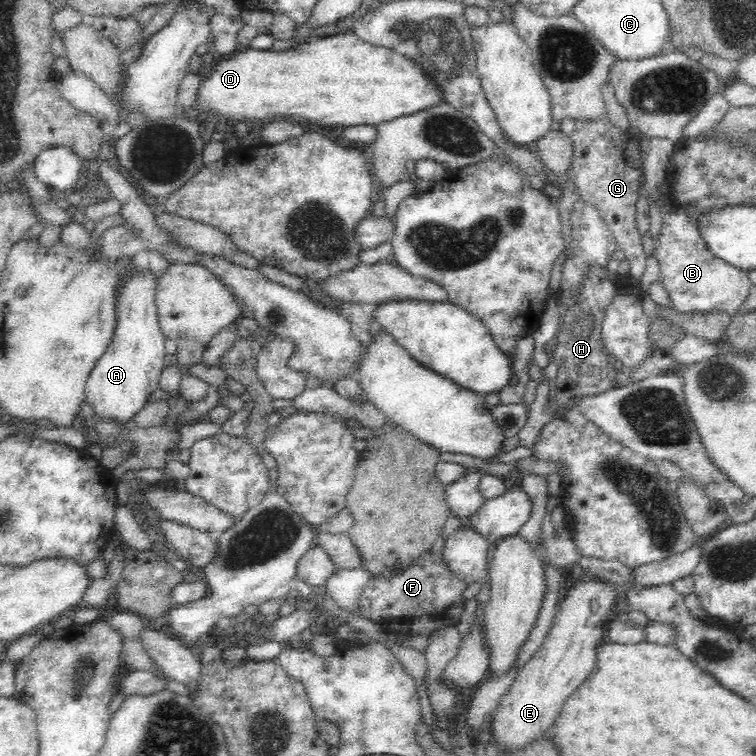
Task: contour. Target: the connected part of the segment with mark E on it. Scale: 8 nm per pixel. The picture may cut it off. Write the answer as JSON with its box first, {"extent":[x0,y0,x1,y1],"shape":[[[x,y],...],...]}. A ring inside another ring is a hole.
{"extent":[489,574,620,747],"shape":[[[586,574],[584,578],[574,580],[568,588],[562,590],[546,638],[540,648],[526,661],[526,664],[518,668],[512,684],[501,698],[499,706],[489,716],[491,729],[494,729],[494,735],[502,747],[521,747],[534,737],[545,733],[554,724],[566,698],[594,670],[594,666],[598,662],[598,646],[606,642],[609,623],[615,617],[612,610],[614,610],[614,603],[618,602],[618,594],[620,594],[618,589],[620,587],[609,578]]]}

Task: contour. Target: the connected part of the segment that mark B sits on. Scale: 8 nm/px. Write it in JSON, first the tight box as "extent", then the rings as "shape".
{"extent":[653,209,752,316],"shape":[[[674,209],[664,214],[653,254],[660,267],[657,281],[670,293],[670,299],[674,301],[678,312],[718,309],[734,316],[735,310],[749,295],[752,284],[747,271],[714,255],[698,229],[680,210]]]}

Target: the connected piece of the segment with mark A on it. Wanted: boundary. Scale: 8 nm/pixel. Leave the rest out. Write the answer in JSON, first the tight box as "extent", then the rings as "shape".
{"extent":[85,269,166,426],"shape":[[[150,269],[139,270],[128,278],[118,294],[118,322],[112,342],[108,350],[98,359],[94,371],[91,372],[86,382],[85,402],[94,410],[94,416],[99,420],[109,420],[113,426],[124,426],[132,423],[134,416],[142,410],[153,397],[160,391],[160,380],[164,371],[164,358],[166,358],[166,336],[159,325],[158,311],[156,308],[155,294],[157,278]]]}

